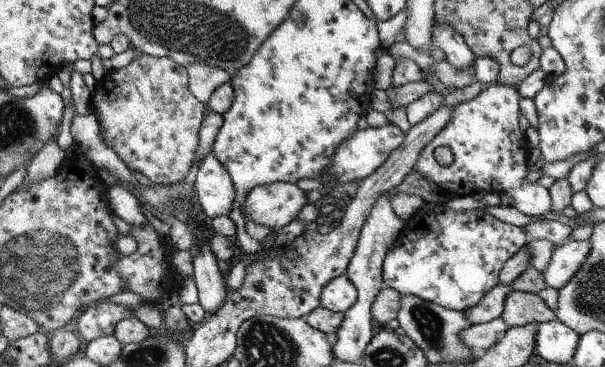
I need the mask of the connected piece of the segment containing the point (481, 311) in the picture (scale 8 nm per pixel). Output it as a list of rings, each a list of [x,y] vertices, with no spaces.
[[[496,284],[483,295],[483,298],[474,307],[462,312],[465,313],[471,325],[489,322],[501,315],[505,297],[510,291],[512,291],[510,285]]]

